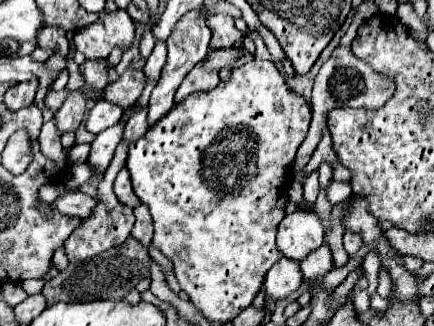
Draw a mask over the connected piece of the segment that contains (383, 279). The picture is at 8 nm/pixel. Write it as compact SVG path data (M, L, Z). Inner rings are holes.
M380 268L380 272L378 272L378 294L380 296L384 296L384 298L388 298L390 296L390 284L392 284L392 280L390 280L390 276L388 276L388 272L384 270L384 268Z

